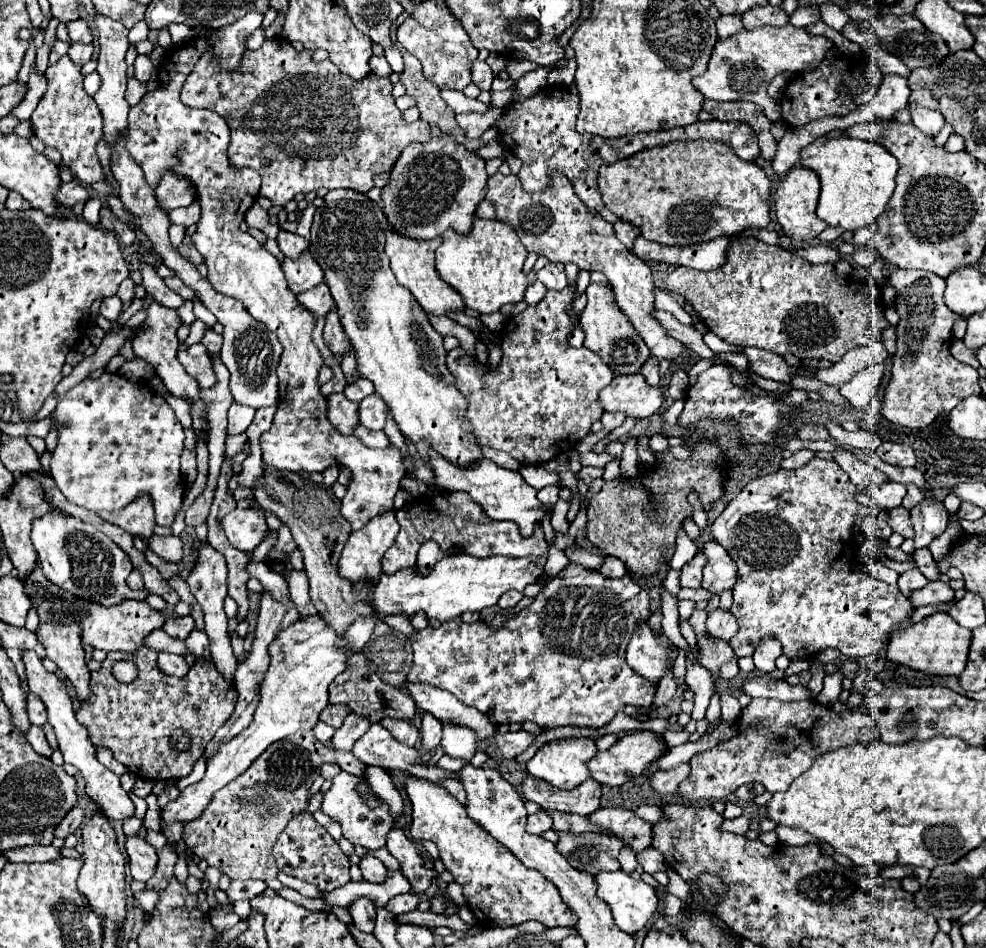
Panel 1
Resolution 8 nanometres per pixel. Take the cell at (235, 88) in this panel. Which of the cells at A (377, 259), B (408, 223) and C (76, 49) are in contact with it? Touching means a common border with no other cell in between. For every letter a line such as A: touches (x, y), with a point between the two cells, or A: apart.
A: touches (348, 188)
B: touches (406, 146)
C: apart

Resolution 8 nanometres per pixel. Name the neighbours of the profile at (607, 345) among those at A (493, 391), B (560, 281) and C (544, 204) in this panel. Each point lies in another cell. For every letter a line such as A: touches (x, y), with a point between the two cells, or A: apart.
A: touches (601, 359)
B: apart
C: touches (628, 318)

